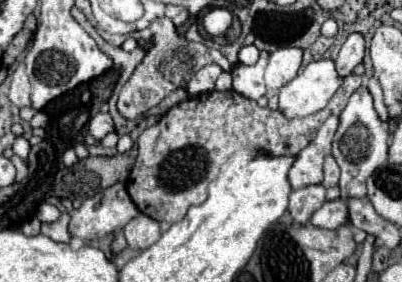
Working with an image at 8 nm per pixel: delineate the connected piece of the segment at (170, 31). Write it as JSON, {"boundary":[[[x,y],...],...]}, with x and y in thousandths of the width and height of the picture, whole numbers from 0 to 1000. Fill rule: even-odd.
{"boundary":[[[403,71],[403,78],[408,85],[393,85],[393,99],[373,92],[353,113],[338,113],[343,142],[348,142],[348,128],[353,128],[353,142],[378,142],[378,163],[368,170],[353,227],[338,241],[338,255],[328,262],[328,277],[308,298],[308,312],[299,326],[294,397],[313,426],[338,426],[343,411],[353,411],[373,383],[383,383],[413,333],[448,312],[448,291],[473,284],[512,227],[542,227],[542,234],[552,234],[557,255],[577,248],[577,227],[542,177],[517,170],[502,149],[463,142],[458,128],[438,121],[438,99],[428,92],[423,71]]]}

